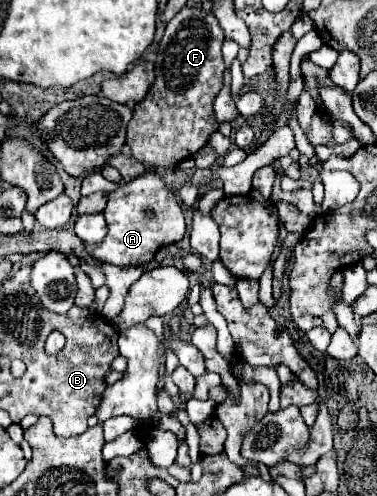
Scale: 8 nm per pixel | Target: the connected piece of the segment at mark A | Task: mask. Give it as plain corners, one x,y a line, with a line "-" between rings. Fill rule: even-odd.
152,172
110,192
106,210
102,214
108,224
108,234
100,244
86,244
86,252
98,262
108,262
120,268
142,266
150,262
160,246
182,240
186,232
184,212
176,192
170,192
168,186
-
144,208
150,208
156,214
156,218
146,218

